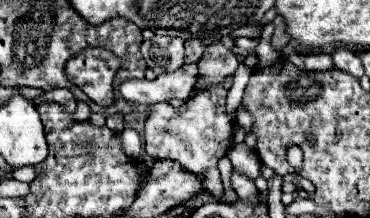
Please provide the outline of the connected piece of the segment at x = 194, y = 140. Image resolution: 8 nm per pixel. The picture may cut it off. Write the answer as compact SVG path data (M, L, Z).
M230 78L220 84L214 84L208 90L194 94L180 108L172 108L170 104L154 104L144 124L146 152L154 160L170 158L180 162L186 170L194 174L204 174L206 190L218 200L222 200L218 160L224 158L226 152L230 150L232 130L236 126L236 122L226 114L226 94L230 90L230 84L232 84Z

